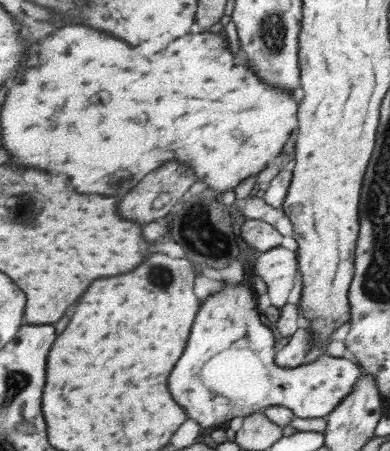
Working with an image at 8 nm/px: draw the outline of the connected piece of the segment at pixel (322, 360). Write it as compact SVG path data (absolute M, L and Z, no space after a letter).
M242 282L223 285L222 291L202 301L198 309L198 317L190 331L188 345L168 377L168 387L174 401L178 401L178 405L186 409L188 418L196 421L206 433L214 428L227 427L234 417L246 417L263 411L271 405L287 407L294 412L295 417L302 417L302 419L326 418L350 395L350 391L354 391L358 383L361 368L352 358L332 357L322 353L307 364L295 368L280 367L275 362L278 348L274 346L274 335L260 321L263 318L263 310L258 307L257 301L253 289L243 285Z

